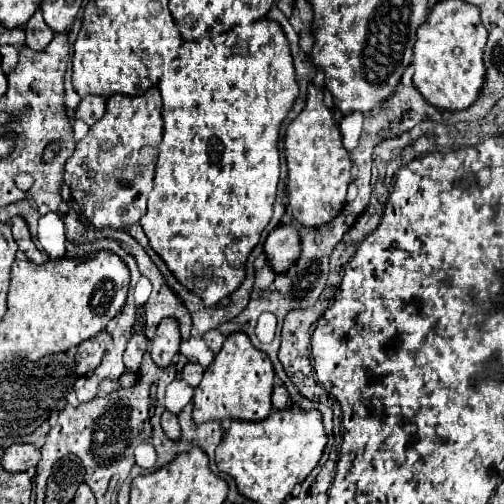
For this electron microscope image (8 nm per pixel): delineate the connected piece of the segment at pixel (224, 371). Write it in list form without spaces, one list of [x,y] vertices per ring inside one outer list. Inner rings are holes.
[[[232,333],[226,337],[220,353],[206,367],[198,391],[194,393],[192,419],[196,423],[220,421],[220,419],[242,419],[260,421],[272,411],[272,389],[274,389],[274,369],[270,357],[256,349],[246,333]]]

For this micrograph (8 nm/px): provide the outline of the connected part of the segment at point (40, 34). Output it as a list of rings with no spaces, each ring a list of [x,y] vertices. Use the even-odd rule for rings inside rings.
[[[40,9],[24,25],[24,31],[26,31],[26,45],[30,49],[36,49],[36,51],[44,49],[54,37],[54,33],[48,29],[48,25],[44,25],[44,17],[42,17]]]

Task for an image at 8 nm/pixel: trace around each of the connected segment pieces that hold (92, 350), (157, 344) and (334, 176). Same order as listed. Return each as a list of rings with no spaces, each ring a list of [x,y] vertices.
[[[100,331],[96,337],[84,341],[78,345],[76,353],[76,373],[78,375],[90,375],[102,361],[104,351],[108,349],[108,343],[112,341],[108,331]]]
[[[168,317],[168,321],[160,321],[154,339],[150,341],[150,353],[156,365],[168,367],[174,361],[174,355],[180,347],[180,325]]]
[[[314,83],[308,85],[306,107],[286,129],[284,149],[288,161],[288,197],[294,219],[312,229],[326,225],[344,207],[346,189],[352,181],[352,161],[340,141],[340,129],[332,117],[332,109],[324,105],[324,93]]]

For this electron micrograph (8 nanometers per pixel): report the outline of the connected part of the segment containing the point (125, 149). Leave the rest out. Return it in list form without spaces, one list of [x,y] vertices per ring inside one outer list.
[[[158,87],[148,89],[140,97],[108,97],[106,99],[106,113],[100,121],[96,121],[88,135],[76,143],[74,155],[66,163],[64,171],[64,185],[70,189],[74,209],[82,215],[82,219],[90,221],[94,229],[102,229],[106,225],[128,229],[132,223],[138,223],[146,211],[146,195],[152,189],[152,177],[158,157],[158,143],[162,139],[162,99]]]

